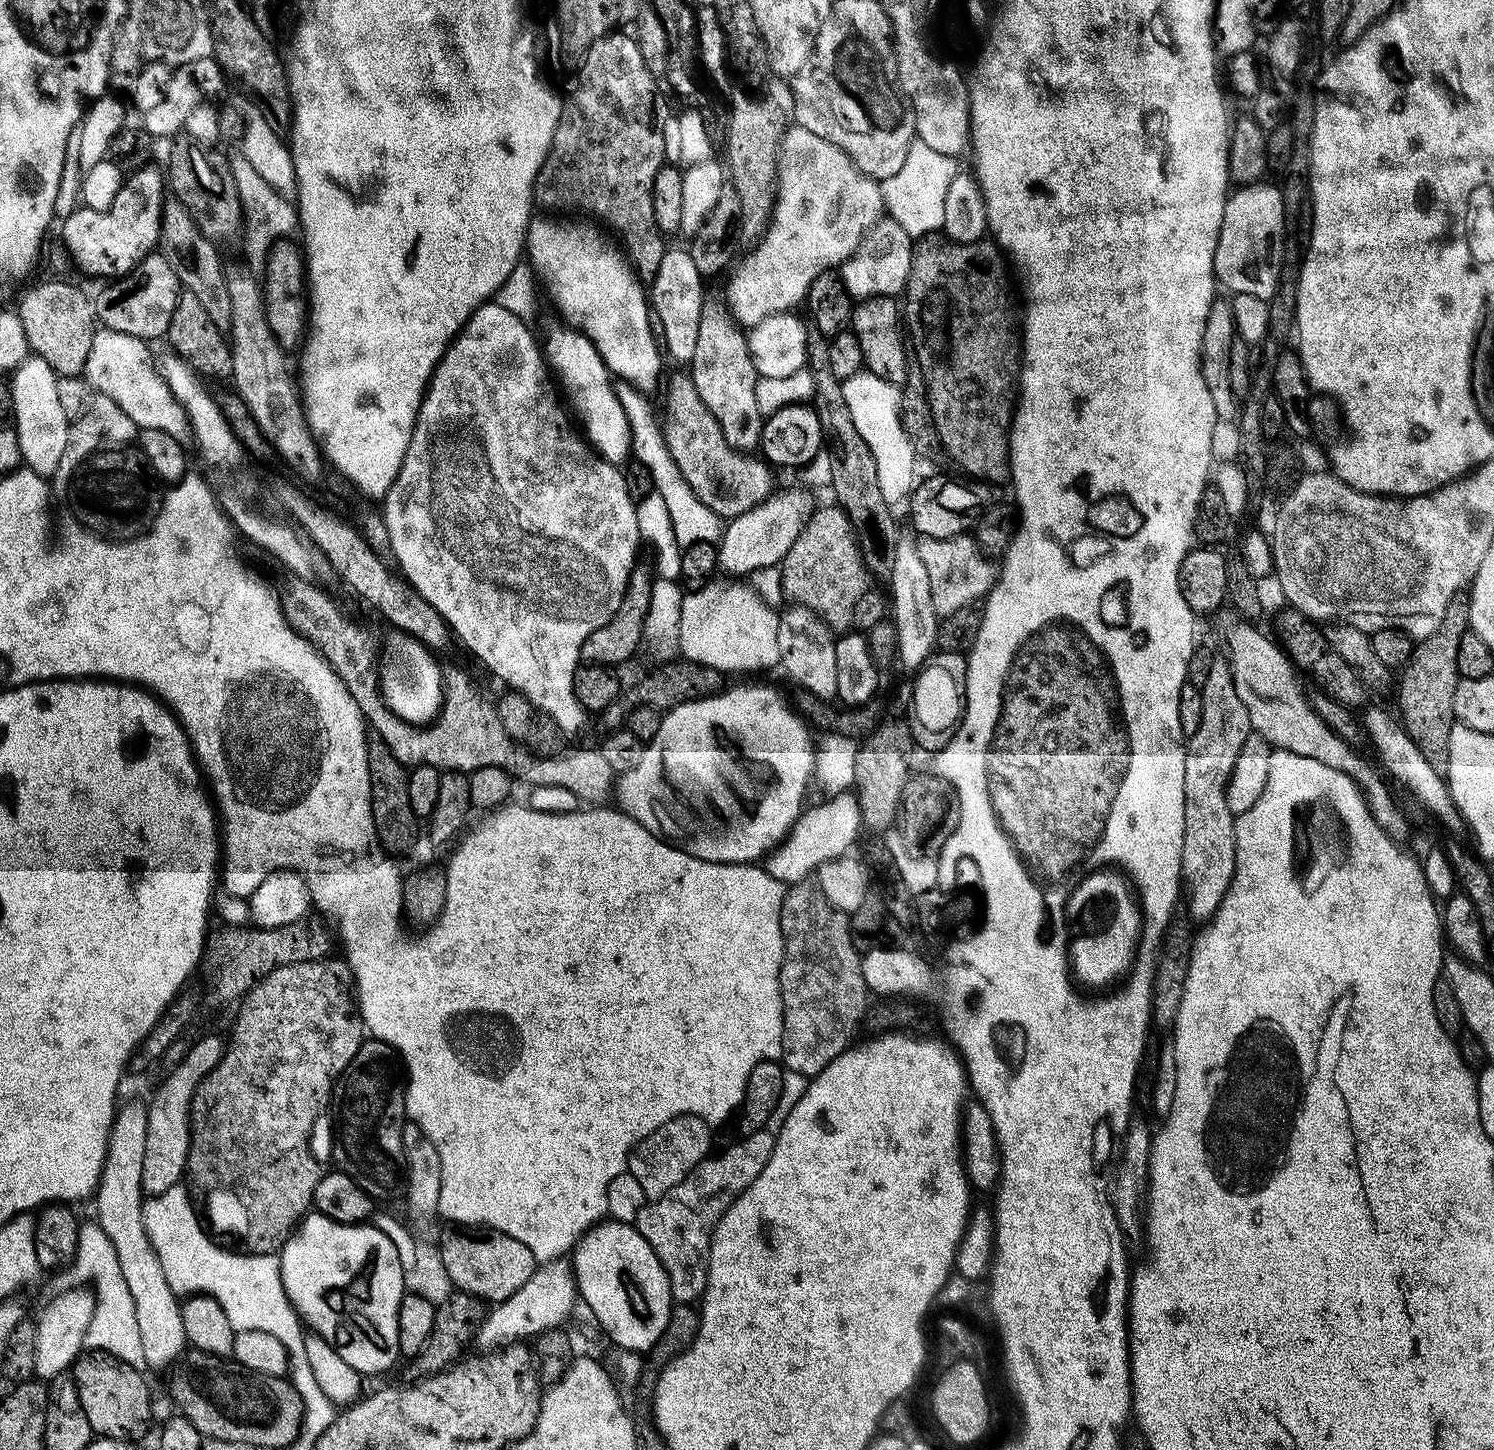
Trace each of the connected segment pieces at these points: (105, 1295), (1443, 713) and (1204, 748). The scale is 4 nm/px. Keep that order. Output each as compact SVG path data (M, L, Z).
M94 1220L83 1221L79 1230L78 1250L75 1258L65 1269L61 1269L52 1279L52 1290L68 1292L91 1284L96 1294L94 1318L91 1319L90 1330L87 1331L85 1345L93 1351L108 1352L128 1363L139 1367L145 1358L144 1347L139 1340L118 1342L124 1336L128 1324L136 1319L136 1306L133 1295L129 1293L125 1275L122 1274L121 1262L117 1258L117 1250L113 1240L109 1238L101 1225Z
M1463 611L1448 614L1443 617L1442 623L1446 627L1441 632L1433 634L1429 640L1424 640L1415 645L1411 659L1403 665L1404 677L1400 680L1400 712L1399 719L1404 725L1404 731L1411 736L1419 748L1424 751L1424 757L1432 761L1433 764L1443 765L1444 755L1450 752L1450 741L1453 739L1454 731L1454 690L1456 683L1461 680L1456 669L1456 659L1458 658L1458 642L1466 628L1466 616Z
M1213 663L1202 691L1202 722L1200 728L1187 737L1184 749L1182 876L1186 881L1189 914L1199 922L1207 922L1220 908L1236 873L1236 826L1227 805L1227 790L1239 752L1252 732L1252 719L1234 690L1231 663Z

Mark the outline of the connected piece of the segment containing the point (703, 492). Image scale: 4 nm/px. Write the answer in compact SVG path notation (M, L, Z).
M674 372L666 382L666 420L665 440L670 454L673 456L683 478L693 488L697 498L724 520L731 520L750 510L767 499L775 489L771 467L755 456L747 456L729 446L717 419L710 414L705 404L698 398L697 388L689 373Z

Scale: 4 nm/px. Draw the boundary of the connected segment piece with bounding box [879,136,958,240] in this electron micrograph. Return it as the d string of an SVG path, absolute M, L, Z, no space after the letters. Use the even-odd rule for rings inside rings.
M917 136L906 152L906 160L896 175L879 183L885 211L913 240L943 229L944 199L950 182L958 173L955 157L940 155Z

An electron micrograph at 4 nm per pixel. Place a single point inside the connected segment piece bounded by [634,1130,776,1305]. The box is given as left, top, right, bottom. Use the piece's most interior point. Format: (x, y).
(679, 1227)

